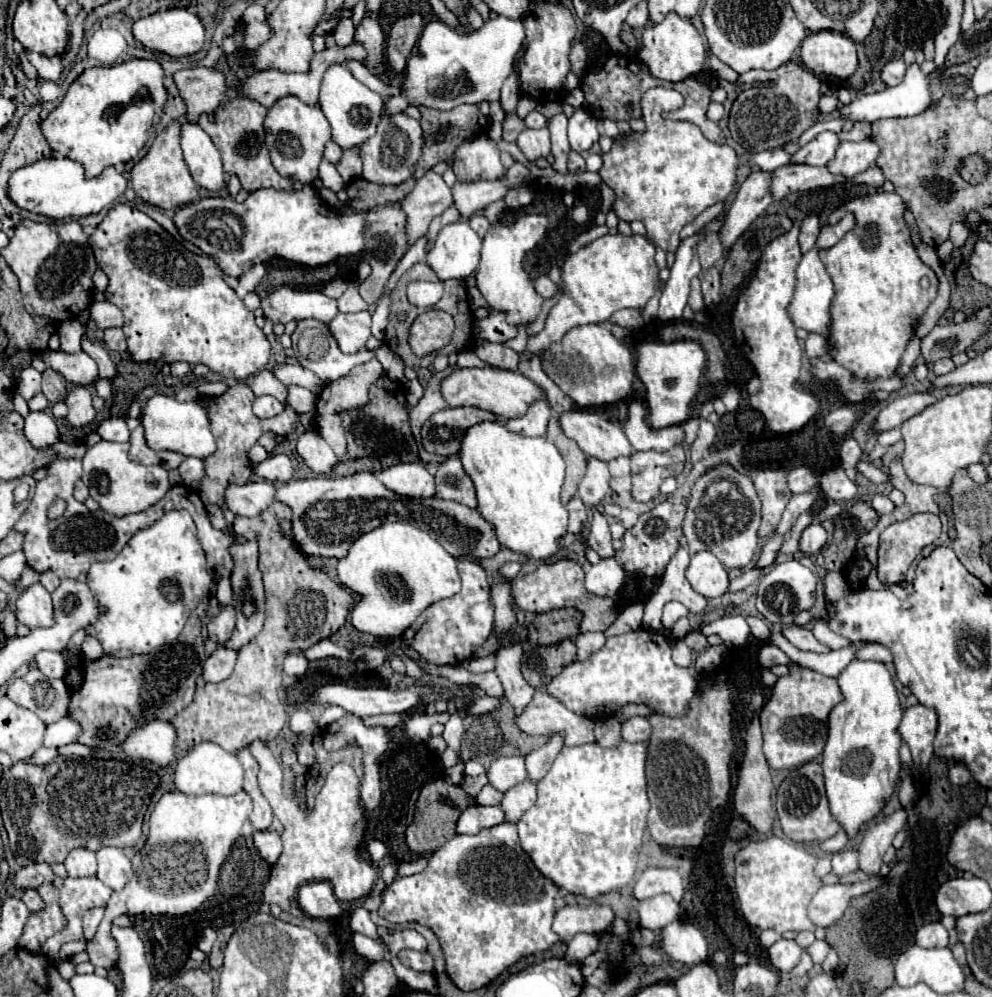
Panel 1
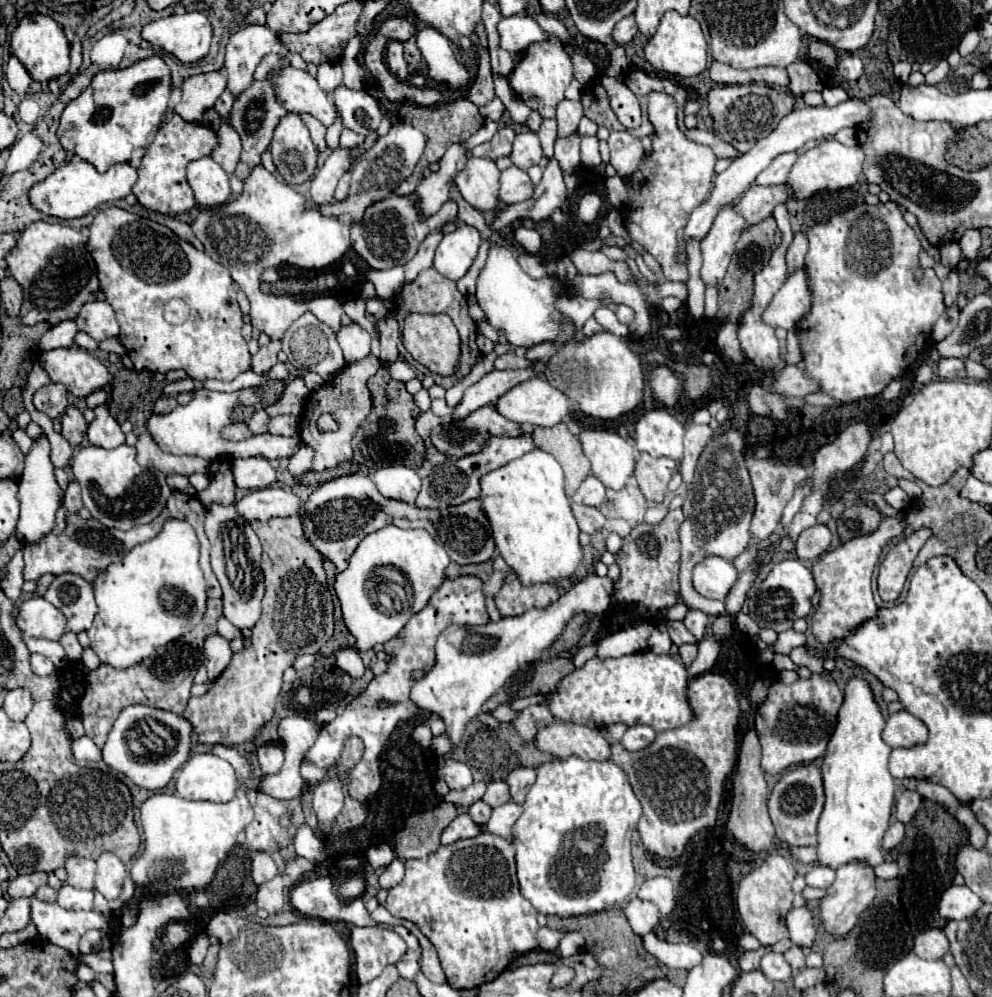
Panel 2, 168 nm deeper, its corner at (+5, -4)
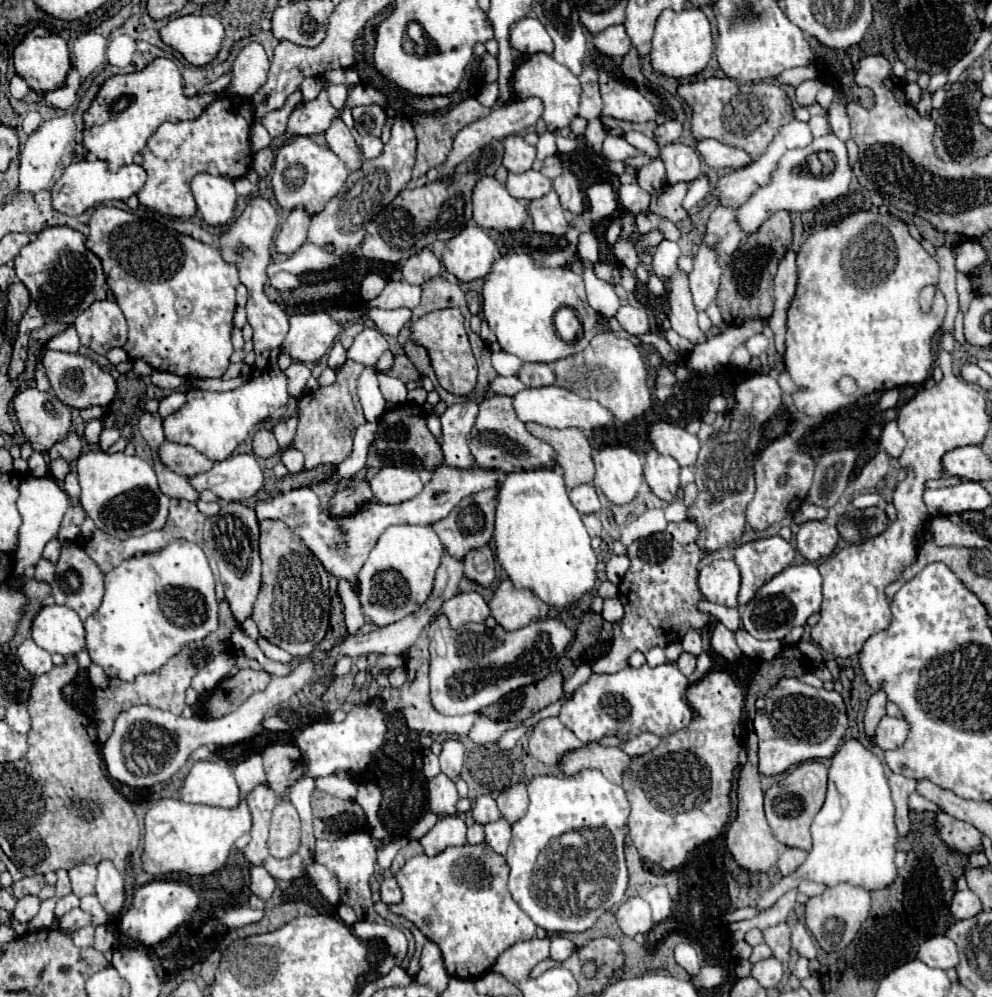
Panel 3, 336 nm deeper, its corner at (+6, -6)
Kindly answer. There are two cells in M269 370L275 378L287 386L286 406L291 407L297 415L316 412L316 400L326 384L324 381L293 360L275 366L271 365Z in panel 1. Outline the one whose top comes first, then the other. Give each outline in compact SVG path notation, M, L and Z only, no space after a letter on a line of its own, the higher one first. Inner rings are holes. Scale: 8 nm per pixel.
M289 360L287 363L277 364L269 367L273 376L277 378L283 385L297 385L308 389L311 393L314 393L318 397L320 395L323 386L326 383L321 381L315 373L304 369L299 365L299 362Z
M297 385L287 386L286 406L291 407L297 415L316 412L317 396L308 389Z

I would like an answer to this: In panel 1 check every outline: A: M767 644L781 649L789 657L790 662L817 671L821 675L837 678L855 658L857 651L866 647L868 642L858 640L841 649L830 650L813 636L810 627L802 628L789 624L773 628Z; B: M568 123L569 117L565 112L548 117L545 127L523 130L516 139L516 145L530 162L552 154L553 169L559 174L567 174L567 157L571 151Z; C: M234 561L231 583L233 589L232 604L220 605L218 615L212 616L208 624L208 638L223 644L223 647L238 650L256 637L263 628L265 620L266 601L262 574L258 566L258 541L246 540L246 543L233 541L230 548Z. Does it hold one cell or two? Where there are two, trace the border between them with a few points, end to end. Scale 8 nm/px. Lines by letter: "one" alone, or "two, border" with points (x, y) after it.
A: two, border (779, 628), (779, 631), (790, 642), (802, 650), (815, 652), (830, 650)
B: two, border (546, 126), (549, 140), (552, 153)
C: two, border (232, 604), (235, 611), (235, 624), (230, 636), (223, 644)

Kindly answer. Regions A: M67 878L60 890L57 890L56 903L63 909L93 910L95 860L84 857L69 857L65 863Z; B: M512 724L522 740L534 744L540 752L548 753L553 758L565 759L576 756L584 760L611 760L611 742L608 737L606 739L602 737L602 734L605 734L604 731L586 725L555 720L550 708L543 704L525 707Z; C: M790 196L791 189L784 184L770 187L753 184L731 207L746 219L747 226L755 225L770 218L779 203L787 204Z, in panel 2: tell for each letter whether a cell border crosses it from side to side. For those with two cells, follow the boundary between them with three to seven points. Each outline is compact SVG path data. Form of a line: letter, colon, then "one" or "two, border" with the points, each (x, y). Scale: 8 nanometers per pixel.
A: two, border (64, 883), (74, 885), (77, 888), (94, 890)
B: two, border (555, 720), (545, 725), (536, 734), (533, 743)
C: one

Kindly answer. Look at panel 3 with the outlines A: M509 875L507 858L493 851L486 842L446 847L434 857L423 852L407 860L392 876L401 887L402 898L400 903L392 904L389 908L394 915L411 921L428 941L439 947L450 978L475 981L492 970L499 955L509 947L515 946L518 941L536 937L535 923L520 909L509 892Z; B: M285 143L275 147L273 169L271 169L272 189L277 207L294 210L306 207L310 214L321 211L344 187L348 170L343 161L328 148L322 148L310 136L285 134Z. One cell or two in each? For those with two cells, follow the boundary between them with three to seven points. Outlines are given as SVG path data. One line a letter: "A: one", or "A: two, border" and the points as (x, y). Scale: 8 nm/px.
A: one
B: one

